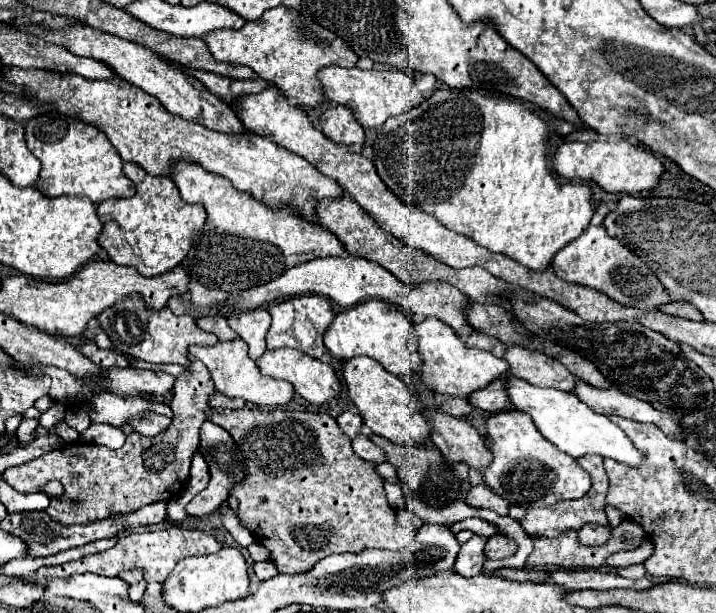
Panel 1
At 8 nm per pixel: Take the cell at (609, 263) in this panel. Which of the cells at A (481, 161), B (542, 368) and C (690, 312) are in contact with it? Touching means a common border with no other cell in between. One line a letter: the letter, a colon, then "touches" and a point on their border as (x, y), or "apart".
A: touches (566, 245)
B: apart
C: touches (664, 304)

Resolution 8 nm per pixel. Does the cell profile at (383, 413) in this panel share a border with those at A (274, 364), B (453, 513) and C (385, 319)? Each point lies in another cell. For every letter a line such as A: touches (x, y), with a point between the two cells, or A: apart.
A: touches (340, 379)
B: touches (396, 443)
C: touches (376, 361)

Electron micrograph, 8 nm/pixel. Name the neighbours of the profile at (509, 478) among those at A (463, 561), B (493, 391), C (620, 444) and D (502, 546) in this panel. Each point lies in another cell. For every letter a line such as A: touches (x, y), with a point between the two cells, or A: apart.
A: apart
B: touches (501, 410)
C: touches (542, 434)
D: apart

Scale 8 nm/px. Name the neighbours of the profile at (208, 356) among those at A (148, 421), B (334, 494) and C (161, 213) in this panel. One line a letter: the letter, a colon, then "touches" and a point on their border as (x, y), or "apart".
A: apart
B: touches (270, 407)
C: apart

